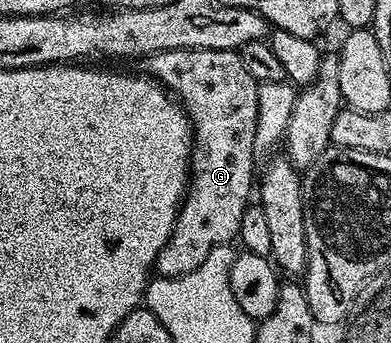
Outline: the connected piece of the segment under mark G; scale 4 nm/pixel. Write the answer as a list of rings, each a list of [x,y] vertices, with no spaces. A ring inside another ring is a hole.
[[[169,49],[163,53],[151,53],[148,57],[150,69],[149,76],[153,77],[159,85],[165,87],[180,102],[186,111],[187,117],[190,118],[190,128],[194,131],[194,147],[190,151],[190,180],[185,197],[182,199],[182,205],[178,209],[178,219],[174,222],[174,230],[168,239],[168,243],[164,243],[164,247],[158,252],[158,258],[154,264],[154,269],[164,277],[179,277],[180,275],[188,275],[188,271],[196,271],[196,267],[200,267],[200,263],[204,263],[204,259],[208,259],[208,251],[212,251],[221,245],[230,245],[235,240],[240,231],[240,219],[244,215],[248,202],[251,200],[250,188],[256,185],[256,169],[254,173],[254,161],[256,162],[256,154],[254,152],[254,140],[256,139],[256,111],[258,110],[258,86],[252,75],[245,70],[241,56],[233,49]]]

